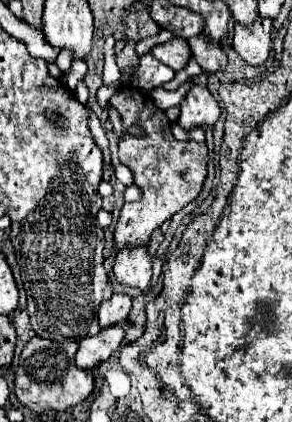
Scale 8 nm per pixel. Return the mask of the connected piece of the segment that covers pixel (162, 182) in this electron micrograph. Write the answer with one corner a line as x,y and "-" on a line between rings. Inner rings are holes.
121,86
111,96
111,106
119,112
125,128
137,124
145,132
145,136
125,134
119,140
119,160
133,172
135,184
143,190
143,198
139,202
125,204
121,208
121,216
113,232
115,248
119,252
125,246
147,246
155,228
199,196
207,178
207,146
193,140
175,140
165,112
153,106
151,96
135,86

